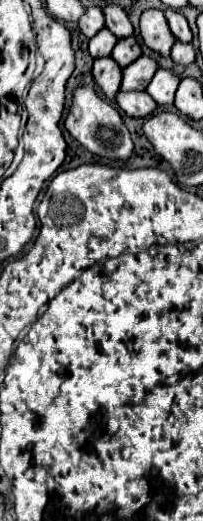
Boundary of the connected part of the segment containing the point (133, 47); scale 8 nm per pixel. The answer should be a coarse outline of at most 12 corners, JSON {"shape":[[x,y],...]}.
{"shape":[[134,36],[118,40],[110,58],[120,66],[132,64],[140,54]]}

